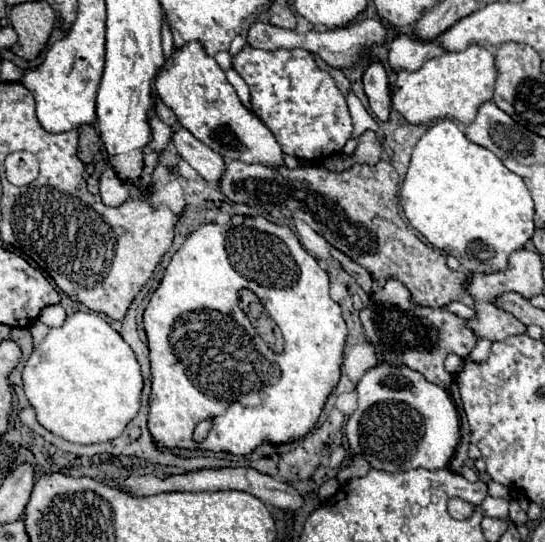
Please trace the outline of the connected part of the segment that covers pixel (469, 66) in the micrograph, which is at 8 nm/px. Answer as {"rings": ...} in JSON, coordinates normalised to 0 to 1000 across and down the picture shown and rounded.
{"rings":[[[864,81],[850,96],[817,96],[783,111],[765,133],[728,129],[725,140],[717,188],[750,229],[787,229],[802,218],[831,218],[850,229],[864,229],[875,199],[905,181],[912,129],[905,100],[879,81]]]}

